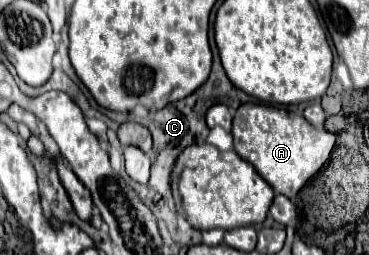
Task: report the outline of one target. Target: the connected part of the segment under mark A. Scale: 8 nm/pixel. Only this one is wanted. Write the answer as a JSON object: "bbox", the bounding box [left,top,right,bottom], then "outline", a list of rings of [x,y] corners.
{"bbox":[233,103,336,197],"outline":[[[245,103],[233,117],[235,151],[249,161],[275,193],[296,197],[299,189],[327,163],[336,143],[336,135],[313,127],[303,115],[273,109],[267,105]]]}

